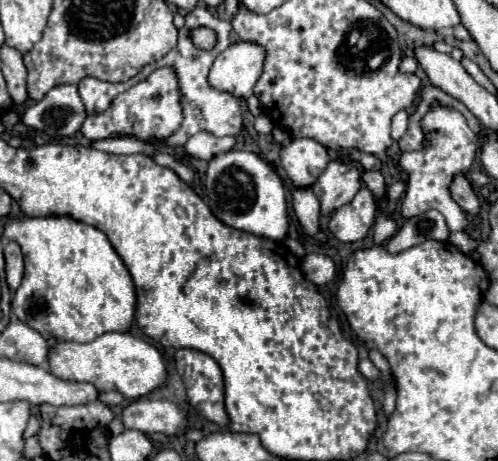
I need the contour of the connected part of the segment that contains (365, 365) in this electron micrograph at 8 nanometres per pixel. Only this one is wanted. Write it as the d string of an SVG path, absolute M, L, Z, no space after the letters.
M360 359L358 369L360 369L360 373L362 373L366 379L378 379L378 377L380 377L380 371L372 365L370 359Z

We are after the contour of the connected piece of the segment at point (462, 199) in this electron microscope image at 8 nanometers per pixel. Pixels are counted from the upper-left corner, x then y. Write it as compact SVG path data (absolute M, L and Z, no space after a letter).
M456 175L456 177L452 179L450 195L452 195L452 199L454 199L464 211L468 211L468 213L472 213L472 215L478 215L478 211L480 211L478 197L474 195L474 191L472 191L472 187L470 187L470 183L468 183L468 179L466 179L464 175Z

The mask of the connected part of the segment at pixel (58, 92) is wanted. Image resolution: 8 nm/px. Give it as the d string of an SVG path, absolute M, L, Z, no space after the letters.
M76 85L54 87L42 101L30 105L22 115L24 125L44 131L50 137L74 135L84 119L86 109Z

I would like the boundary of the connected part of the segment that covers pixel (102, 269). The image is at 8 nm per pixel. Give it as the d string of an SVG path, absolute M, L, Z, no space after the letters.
M24 215L8 217L4 235L16 241L24 255L26 281L14 293L12 311L28 327L64 341L88 343L108 331L128 331L134 323L132 277L100 229L68 215Z

